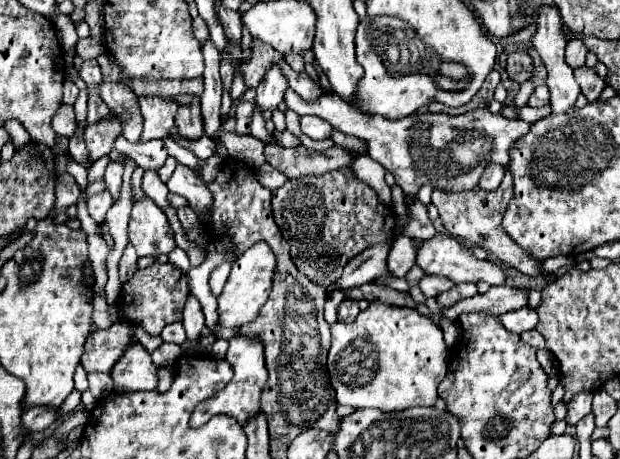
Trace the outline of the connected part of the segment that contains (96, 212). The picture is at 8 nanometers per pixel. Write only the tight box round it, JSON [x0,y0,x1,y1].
[88,190,114,224]

